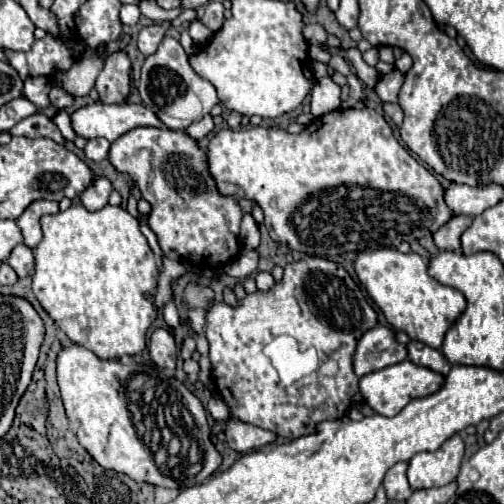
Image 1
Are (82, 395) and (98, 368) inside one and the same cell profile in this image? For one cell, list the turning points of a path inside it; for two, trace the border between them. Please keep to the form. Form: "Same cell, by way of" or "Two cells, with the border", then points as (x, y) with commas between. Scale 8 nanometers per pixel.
Same cell, by way of (87, 382)

